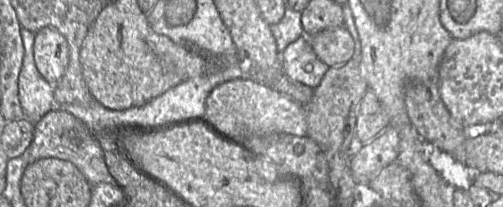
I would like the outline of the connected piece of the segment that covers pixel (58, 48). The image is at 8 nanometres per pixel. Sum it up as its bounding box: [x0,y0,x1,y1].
[33,27,69,85]

